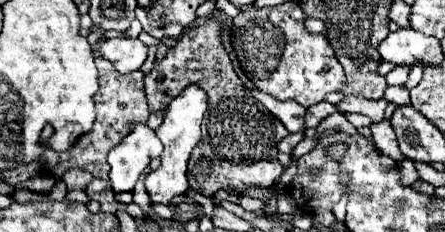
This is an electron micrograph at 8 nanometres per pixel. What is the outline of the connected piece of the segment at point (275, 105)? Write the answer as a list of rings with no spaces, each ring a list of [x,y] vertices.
[[[254,90],[252,96],[262,102],[276,118],[280,118],[280,122],[286,126],[288,132],[304,132],[304,114],[306,114],[306,108],[300,106],[298,102],[294,100],[276,100],[274,96],[270,94],[264,94],[260,90]]]

